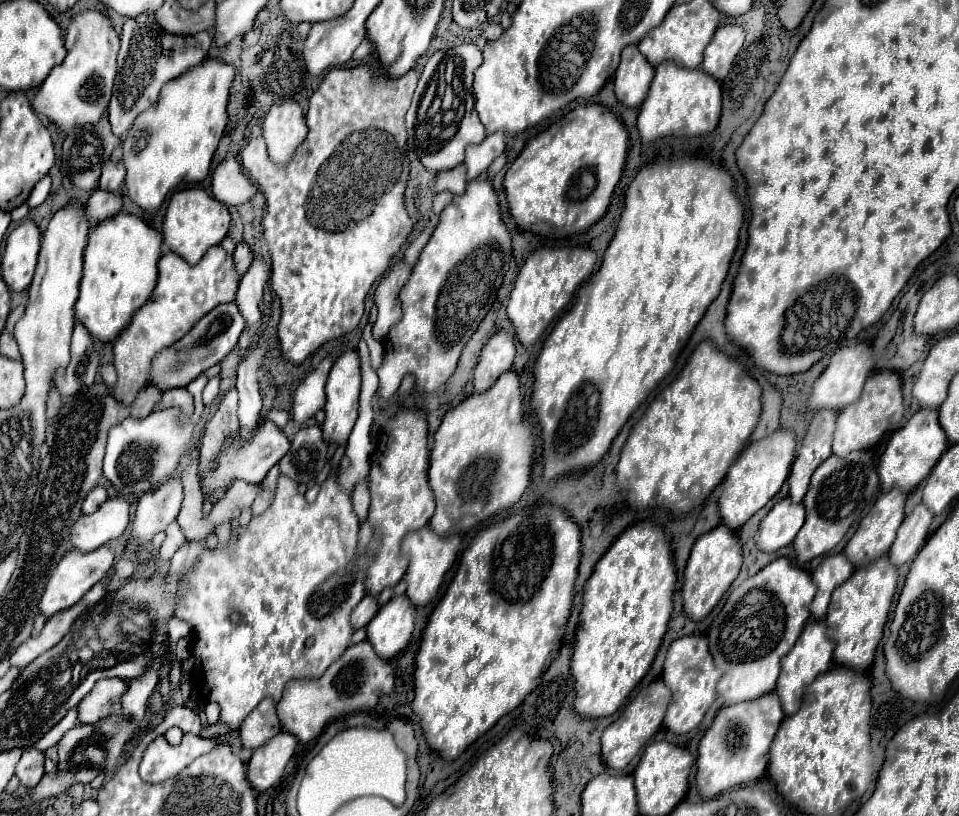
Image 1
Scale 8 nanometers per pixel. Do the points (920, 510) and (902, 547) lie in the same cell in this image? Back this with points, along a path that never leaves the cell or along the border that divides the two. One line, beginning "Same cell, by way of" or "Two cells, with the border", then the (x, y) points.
Same cell, by way of (900, 545)

